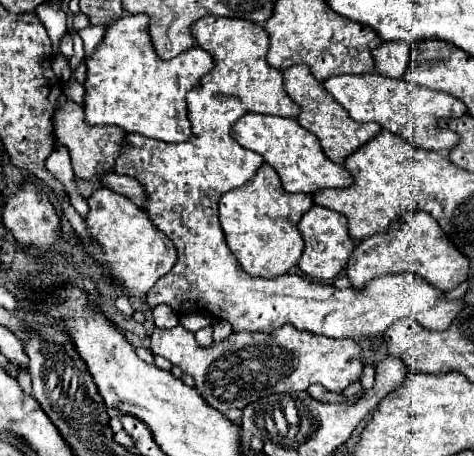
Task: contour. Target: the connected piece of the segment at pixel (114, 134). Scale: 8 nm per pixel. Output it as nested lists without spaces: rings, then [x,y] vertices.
[[[66,101],[66,105],[56,113],[54,119],[56,119],[54,135],[62,145],[70,149],[74,175],[78,179],[92,179],[94,175],[106,175],[114,171],[114,163],[118,159],[118,153],[122,151],[122,141],[126,137],[126,131],[122,131],[122,127],[86,123],[84,107],[74,101]]]

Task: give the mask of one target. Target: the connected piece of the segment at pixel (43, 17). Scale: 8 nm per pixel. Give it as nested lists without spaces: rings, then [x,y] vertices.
[[[44,3],[44,5],[36,7],[36,15],[40,17],[40,21],[44,23],[44,27],[46,27],[48,35],[50,35],[54,53],[60,55],[60,41],[68,33],[66,13],[62,9],[58,9],[58,7],[52,7],[50,3]]]

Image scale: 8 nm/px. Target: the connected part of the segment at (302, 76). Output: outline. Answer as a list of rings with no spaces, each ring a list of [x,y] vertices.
[[[294,65],[284,71],[284,89],[302,107],[302,113],[298,115],[298,123],[320,139],[322,151],[334,163],[344,163],[348,155],[358,151],[362,145],[366,145],[374,135],[382,131],[378,123],[358,123],[350,119],[348,111],[334,97],[330,97],[330,93],[322,87],[320,81],[314,79],[310,67],[306,65]]]

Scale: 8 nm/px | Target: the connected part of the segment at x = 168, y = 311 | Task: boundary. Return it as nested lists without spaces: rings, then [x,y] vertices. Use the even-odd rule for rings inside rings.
[[[170,305],[154,307],[152,315],[154,315],[154,323],[158,327],[174,327],[174,325],[178,325],[178,315],[176,315],[176,311]]]

